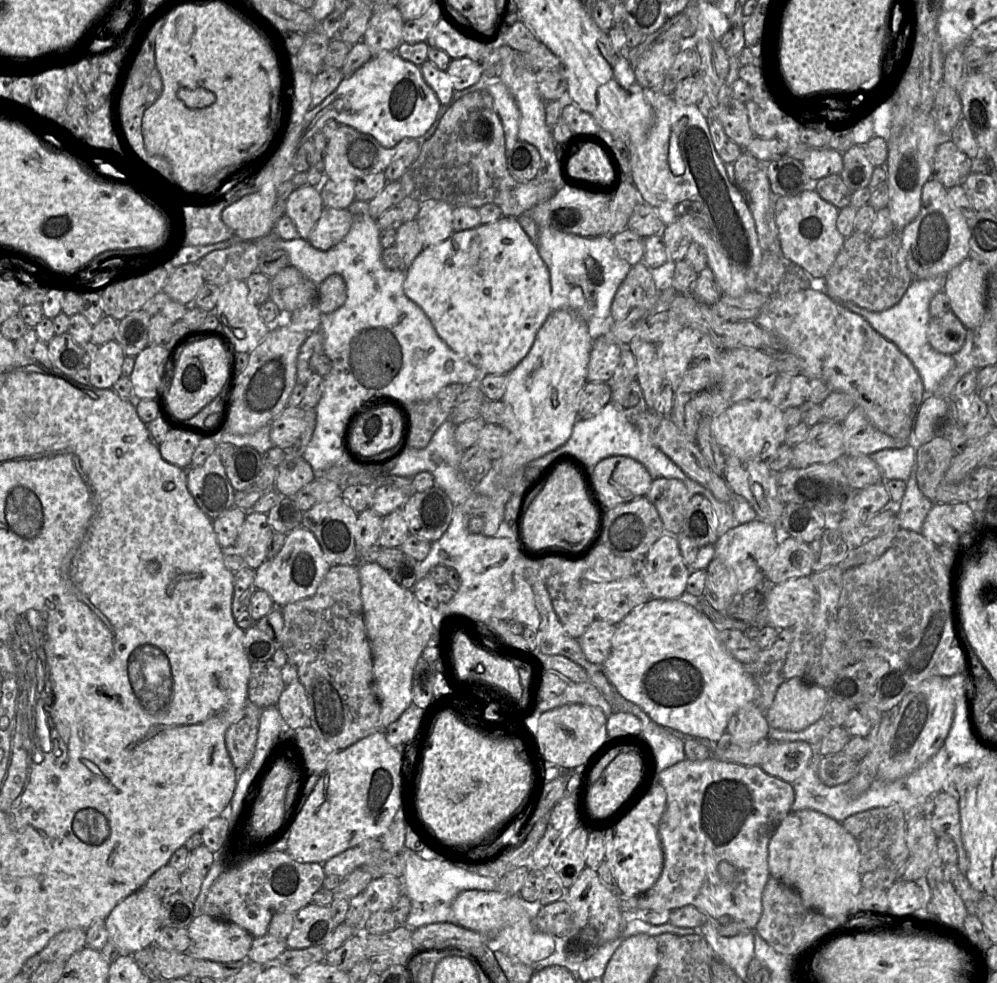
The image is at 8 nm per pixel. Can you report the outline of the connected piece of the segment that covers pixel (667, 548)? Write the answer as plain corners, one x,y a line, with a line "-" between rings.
664,533
644,556
644,567
636,574
651,597
679,599
686,592
690,567
686,566
676,535

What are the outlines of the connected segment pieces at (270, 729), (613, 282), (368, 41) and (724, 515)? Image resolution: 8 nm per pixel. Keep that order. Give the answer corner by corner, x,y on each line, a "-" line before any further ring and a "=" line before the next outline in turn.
268,706
261,709
255,752
247,767
239,773
236,788
250,767
259,769
268,749
277,737
281,733
288,732
285,722
276,706
=
539,227
536,246
550,274
552,311
560,309
573,311
587,323
588,329
589,323
594,319
611,317
613,298
631,268
631,265
618,255
611,237
581,237
550,227
=
397,7
376,12
370,18
362,41
373,55
395,52
403,41
404,19
=
608,403
603,409
589,419
581,419
575,422
569,439
558,448
559,455
565,453
566,459
577,458
585,462
591,469
604,458
611,456
627,456
640,462
650,473
652,478
673,478
682,481
690,494
701,494
712,504
717,521
718,537
724,535
728,530
737,526
729,503
721,502
715,498
710,490
688,477
684,471
677,466
661,450
649,443
640,434
635,426
625,415
618,411
612,403

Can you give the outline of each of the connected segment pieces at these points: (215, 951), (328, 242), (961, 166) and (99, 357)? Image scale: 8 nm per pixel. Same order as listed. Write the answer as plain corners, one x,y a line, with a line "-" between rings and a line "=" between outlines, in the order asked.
197,915
187,928
190,937
188,953
197,959
232,962
248,959
254,936
240,926
=
324,207
307,240
316,249
329,250
343,240
351,225
348,209
=
952,141
938,145
934,156
932,179
939,181
946,189
962,185
971,172
970,159
=
114,339
99,346
88,365
89,384
98,389
110,389
122,376
125,353

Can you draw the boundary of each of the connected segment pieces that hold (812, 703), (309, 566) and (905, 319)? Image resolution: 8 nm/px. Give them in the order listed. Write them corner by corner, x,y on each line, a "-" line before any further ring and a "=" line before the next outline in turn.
792,678
779,686
765,716
770,728
800,731
822,719
828,701
827,689
=
300,525
286,534
283,547
273,558
266,559
255,569
254,583
271,597
276,608
281,609
313,596
331,566
314,535
=
944,276
929,279
913,279
902,299
893,307
872,312
853,303
841,303
851,312
863,317
880,335
895,344
905,354
918,371
927,394
933,394
937,385
953,369
955,361
951,355
942,354
933,349
927,341
927,328
931,316
930,301
933,296
943,290

